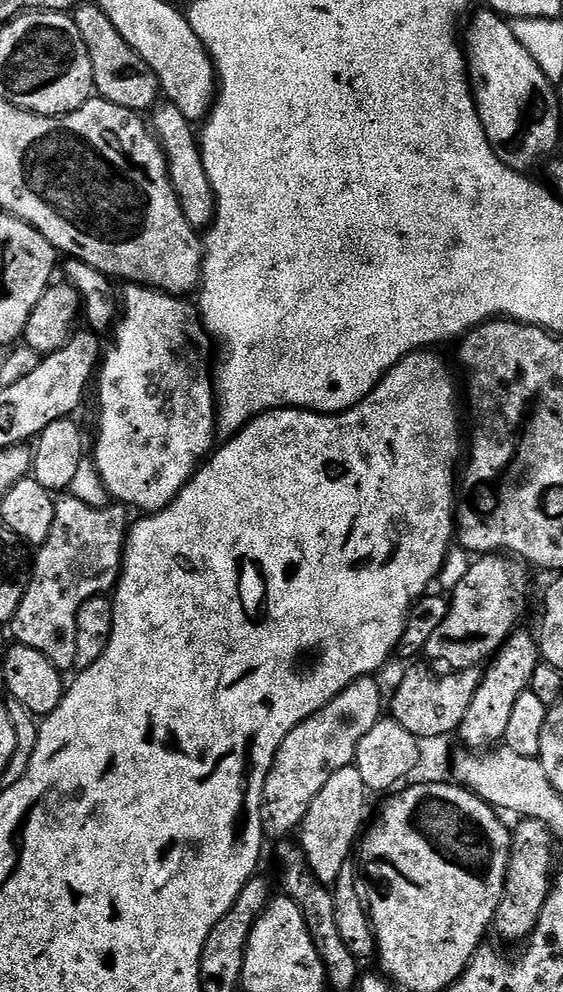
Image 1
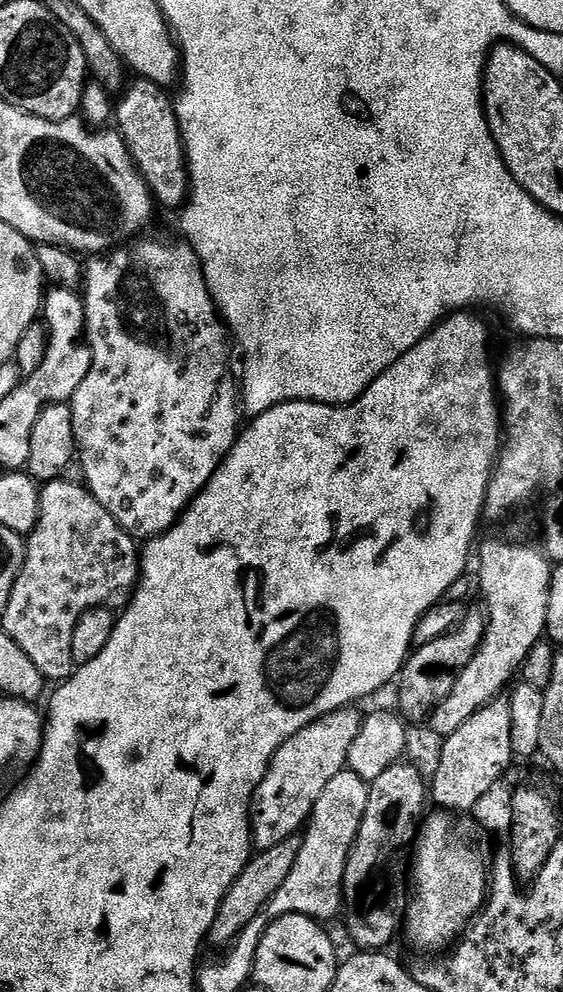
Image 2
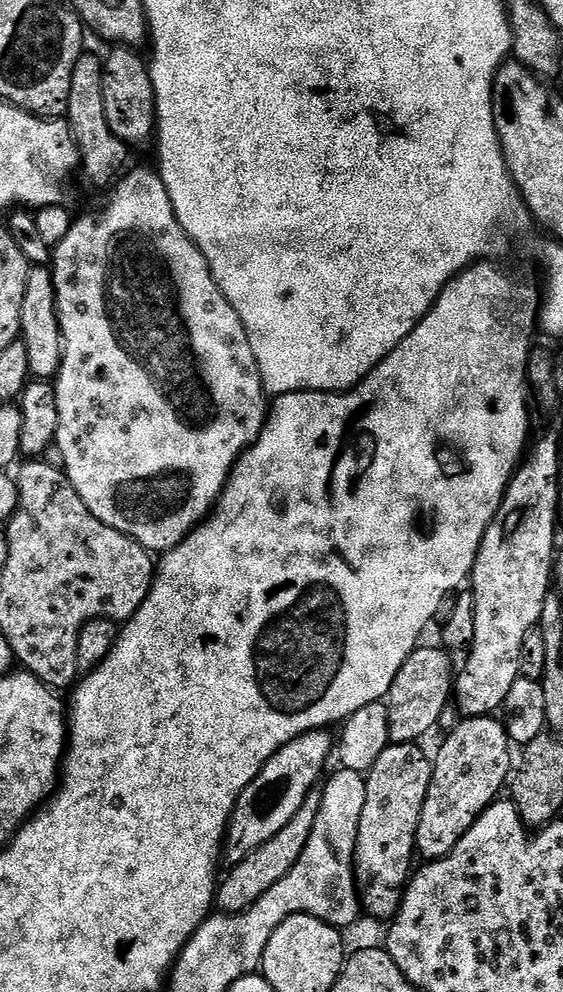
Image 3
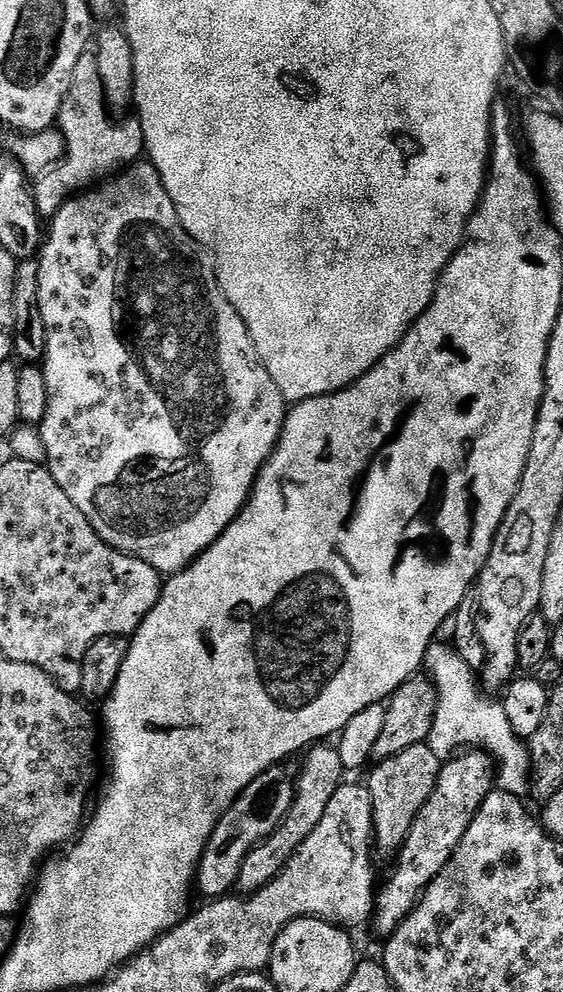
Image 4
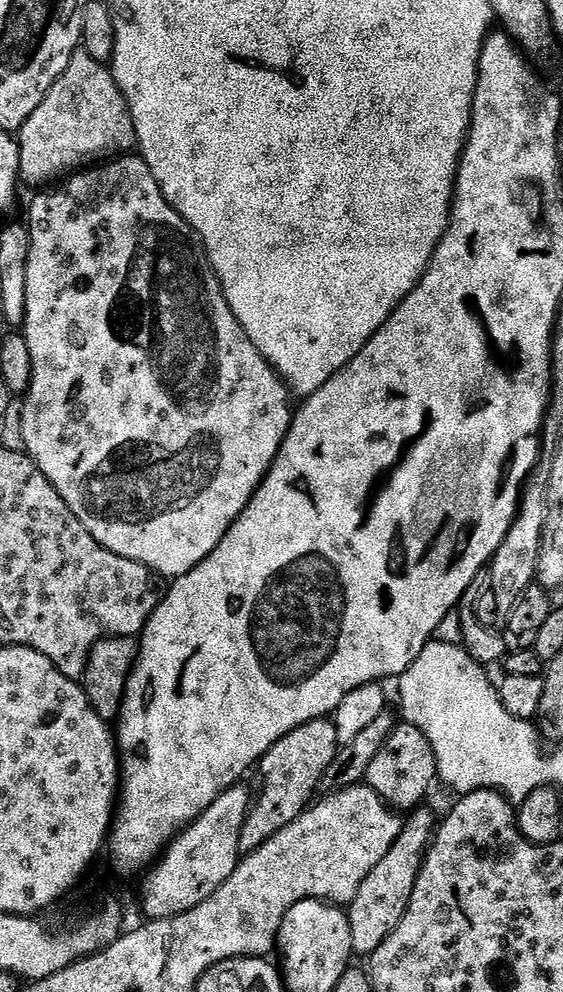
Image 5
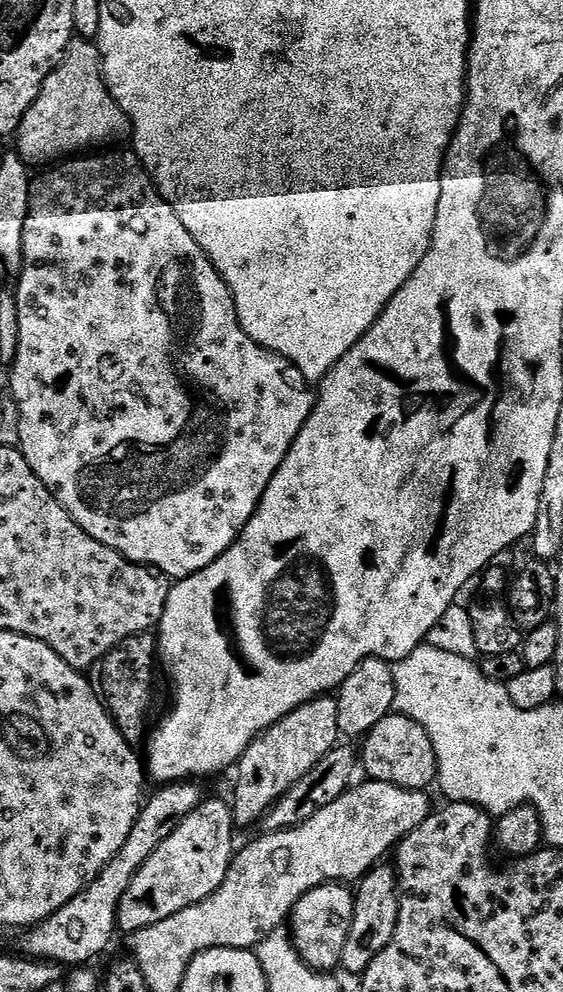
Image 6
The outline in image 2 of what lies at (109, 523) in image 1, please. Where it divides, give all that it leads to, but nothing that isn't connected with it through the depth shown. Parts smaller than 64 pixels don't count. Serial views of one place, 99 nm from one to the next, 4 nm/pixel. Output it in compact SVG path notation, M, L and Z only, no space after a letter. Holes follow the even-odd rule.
M63 479L49 480L40 488L40 517L32 532L27 533L24 565L14 582L10 602L6 602L6 614L2 617L2 630L26 650L30 662L38 666L45 681L63 682L77 669L70 645L74 638L74 626L78 618L91 608L120 610L131 600L140 578L140 553L132 533L117 522L92 497L83 483Z

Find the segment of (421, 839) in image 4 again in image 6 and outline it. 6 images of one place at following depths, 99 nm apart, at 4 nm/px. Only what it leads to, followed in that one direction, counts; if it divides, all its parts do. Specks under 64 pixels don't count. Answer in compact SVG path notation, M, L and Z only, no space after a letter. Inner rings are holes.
M377 866L355 885L354 918L350 922L350 934L346 934L346 947L342 949L340 968L343 971L362 974L386 950L394 930L398 926L398 906L400 893L395 871L391 867Z

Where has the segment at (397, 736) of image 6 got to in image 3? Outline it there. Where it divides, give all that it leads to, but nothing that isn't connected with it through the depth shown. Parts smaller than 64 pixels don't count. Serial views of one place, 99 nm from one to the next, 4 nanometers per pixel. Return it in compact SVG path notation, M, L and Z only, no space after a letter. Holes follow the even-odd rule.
M389 743L364 781L366 806L362 806L362 818L358 822L352 867L363 915L383 922L396 919L414 872L412 856L417 855L416 830L432 777L432 760L420 747L419 743Z

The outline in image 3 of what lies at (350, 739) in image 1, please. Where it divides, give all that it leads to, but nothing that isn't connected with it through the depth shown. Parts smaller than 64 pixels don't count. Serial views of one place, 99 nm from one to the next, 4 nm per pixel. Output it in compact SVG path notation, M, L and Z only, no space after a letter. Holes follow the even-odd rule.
M317 730L294 738L282 746L282 750L278 750L278 754L274 754L274 758L262 766L258 778L254 778L254 782L242 790L236 799L232 817L228 819L228 835L222 845L223 859L228 860L229 865L242 862L254 850L258 850L262 842L270 842L270 838L274 838L274 834L278 834L278 830L282 830L282 826L286 826L286 822L298 814L308 793L321 783L328 759L331 756L333 759L334 736L330 733L328 730Z

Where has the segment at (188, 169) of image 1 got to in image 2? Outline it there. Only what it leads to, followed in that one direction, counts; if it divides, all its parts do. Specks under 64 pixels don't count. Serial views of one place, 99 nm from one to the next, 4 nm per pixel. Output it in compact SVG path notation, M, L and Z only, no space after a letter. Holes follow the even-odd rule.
M136 78L123 89L114 108L114 124L126 142L128 153L136 163L140 176L148 183L155 203L164 208L183 209L189 195L188 162L184 154L184 139L176 117L173 97L167 96L159 84Z

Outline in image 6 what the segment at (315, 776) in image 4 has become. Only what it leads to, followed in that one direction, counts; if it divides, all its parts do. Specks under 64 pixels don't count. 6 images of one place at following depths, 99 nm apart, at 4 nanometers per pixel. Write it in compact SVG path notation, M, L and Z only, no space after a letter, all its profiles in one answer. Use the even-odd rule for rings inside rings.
M331 695L319 696L298 706L298 710L286 714L286 718L256 736L234 768L236 789L230 795L230 807L235 827L252 828L255 824L257 827L278 798L282 798L298 778L306 778L306 774L310 774L310 770L337 747L339 740L336 739L341 736L338 706Z

